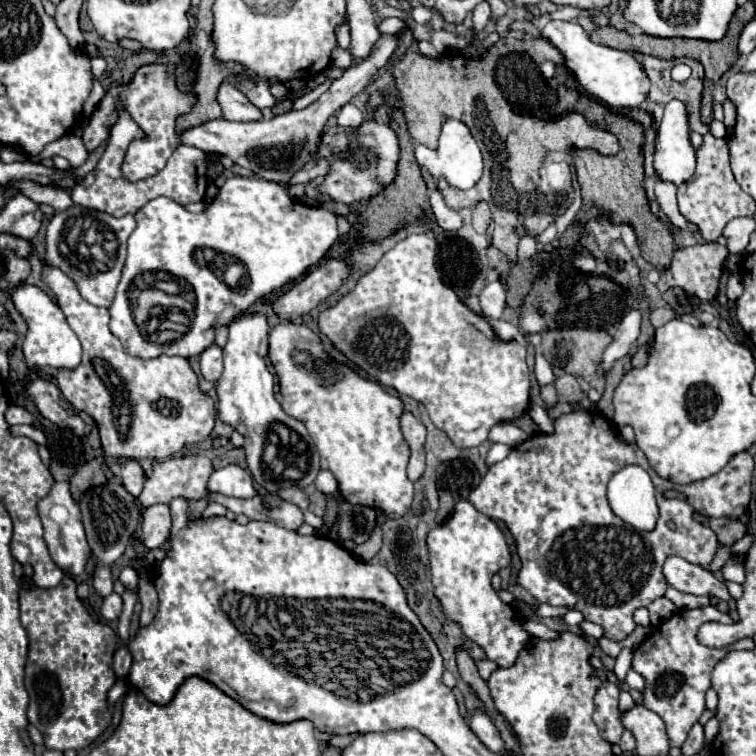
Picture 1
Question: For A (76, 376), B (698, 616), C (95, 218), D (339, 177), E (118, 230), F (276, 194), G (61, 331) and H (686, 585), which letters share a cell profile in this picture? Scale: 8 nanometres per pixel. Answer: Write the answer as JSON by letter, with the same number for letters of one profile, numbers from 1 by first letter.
{"A":1,"B":2,"C":3,"D":4,"E":3,"F":5,"G":6,"H":7}

